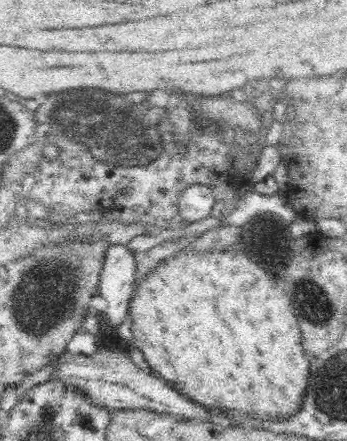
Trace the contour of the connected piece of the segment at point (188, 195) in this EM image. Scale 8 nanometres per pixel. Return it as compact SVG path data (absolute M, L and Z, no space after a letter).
M207 184L189 185L179 196L177 222L188 225L209 218L216 204L215 199L211 187Z

